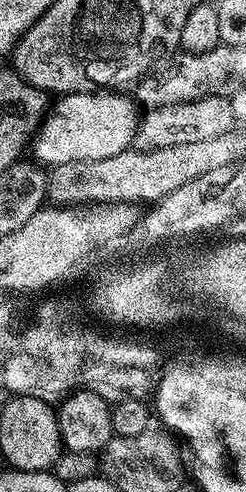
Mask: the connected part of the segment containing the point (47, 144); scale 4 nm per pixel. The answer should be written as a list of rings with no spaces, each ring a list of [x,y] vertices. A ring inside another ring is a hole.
[[[69,92],[60,95],[56,100],[59,101],[50,105],[49,111],[38,125],[39,133],[35,136],[36,158],[47,164],[46,166],[65,162],[87,164],[91,160],[109,158],[116,147],[115,132],[121,131],[123,123],[131,116],[132,101],[122,100],[119,94],[99,92]]]

